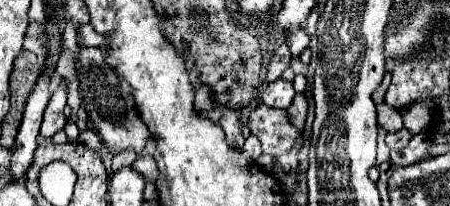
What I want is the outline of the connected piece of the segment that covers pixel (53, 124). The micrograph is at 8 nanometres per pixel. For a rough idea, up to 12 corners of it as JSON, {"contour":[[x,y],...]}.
{"contour":[[61,78],[41,124],[41,136],[51,138],[65,128],[69,80]]}

